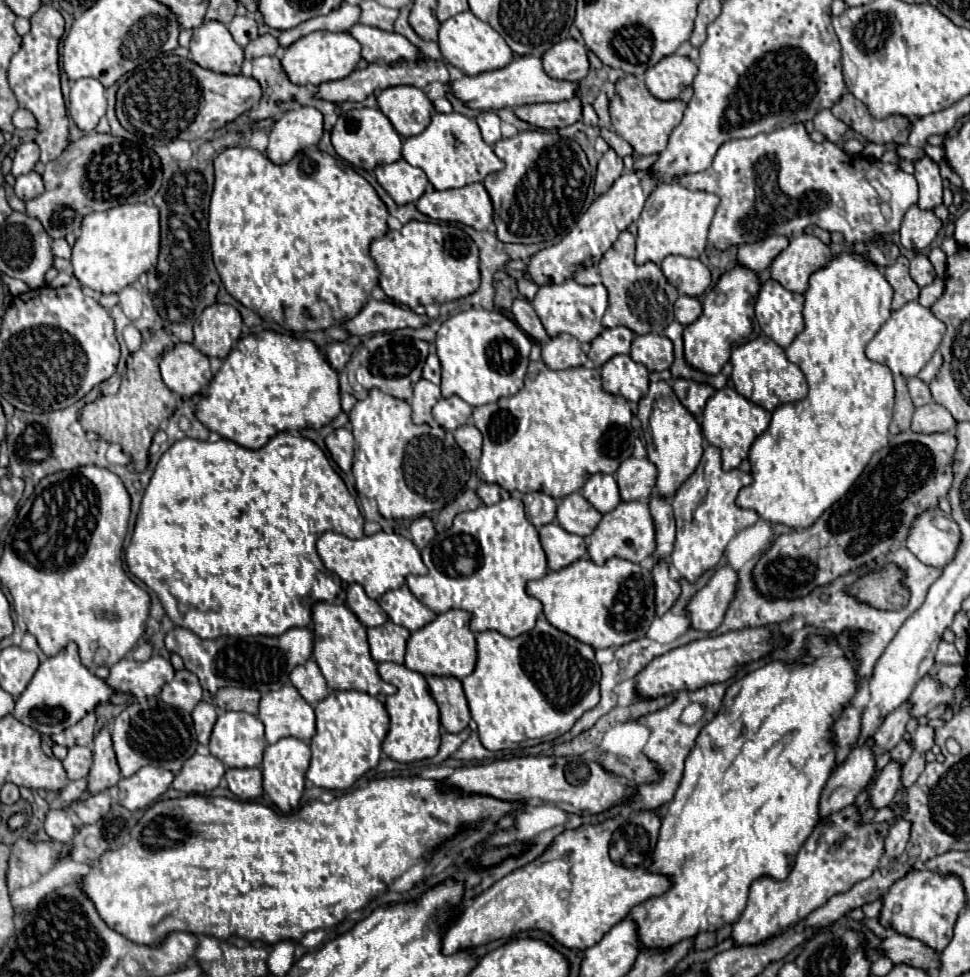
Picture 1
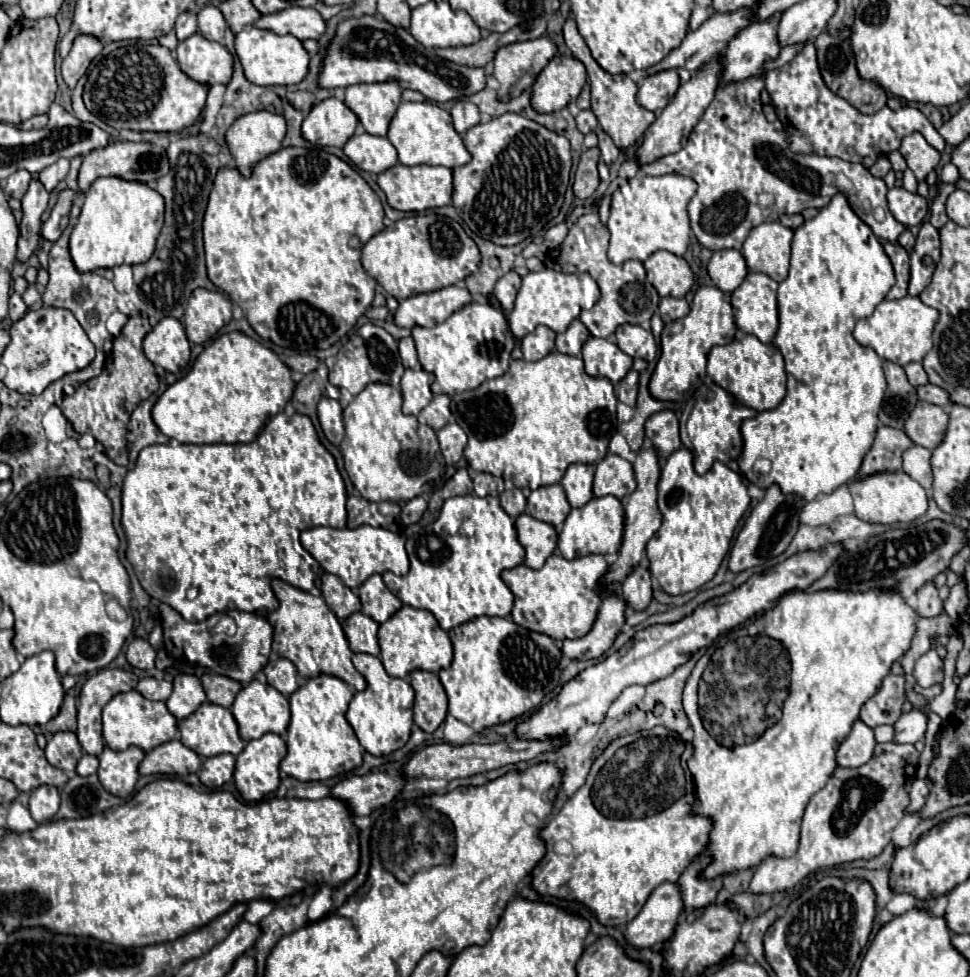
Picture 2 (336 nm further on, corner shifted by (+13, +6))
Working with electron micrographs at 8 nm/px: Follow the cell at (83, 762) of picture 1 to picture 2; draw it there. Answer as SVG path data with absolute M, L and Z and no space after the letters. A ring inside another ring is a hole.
M56 732L56 734L48 740L44 752L46 752L46 760L48 760L54 768L60 768L60 770L64 770L64 772L68 772L68 774L74 772L78 760L80 760L82 754L84 754L84 750L82 750L82 746L78 744L74 732Z

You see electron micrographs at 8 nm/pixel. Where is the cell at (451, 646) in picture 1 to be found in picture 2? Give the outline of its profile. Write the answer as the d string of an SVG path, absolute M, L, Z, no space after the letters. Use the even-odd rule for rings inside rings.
M402 606L390 620L380 624L378 630L380 660L390 676L406 678L412 670L440 672L452 664L452 642L446 630L440 628L432 612L418 610L412 606Z

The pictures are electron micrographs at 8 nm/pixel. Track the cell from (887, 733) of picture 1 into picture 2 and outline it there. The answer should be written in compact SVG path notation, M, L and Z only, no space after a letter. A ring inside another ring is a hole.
M928 650L926 654L922 654L916 660L914 678L916 678L916 684L922 686L922 688L930 688L930 686L942 682L942 678L944 678L944 674L942 674L942 660L936 654L936 650Z

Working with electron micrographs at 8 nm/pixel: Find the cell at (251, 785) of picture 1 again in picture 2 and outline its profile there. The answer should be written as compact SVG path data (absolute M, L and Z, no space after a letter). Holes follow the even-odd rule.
M218 754L204 760L198 776L204 786L216 790L232 780L234 766L236 766L236 758L232 754Z

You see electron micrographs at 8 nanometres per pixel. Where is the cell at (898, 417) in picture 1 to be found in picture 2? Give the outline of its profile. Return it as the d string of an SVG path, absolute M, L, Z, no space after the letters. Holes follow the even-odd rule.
M884 362L884 374L888 380L888 390L880 408L880 422L896 430L904 430L904 422L910 416L916 398L916 388L906 380L902 366L894 362Z

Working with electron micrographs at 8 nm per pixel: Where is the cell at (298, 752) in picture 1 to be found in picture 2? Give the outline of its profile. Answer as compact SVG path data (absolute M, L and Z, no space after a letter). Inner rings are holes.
M278 734L250 740L236 756L234 782L246 802L260 802L280 784L278 766L286 756L286 742Z

